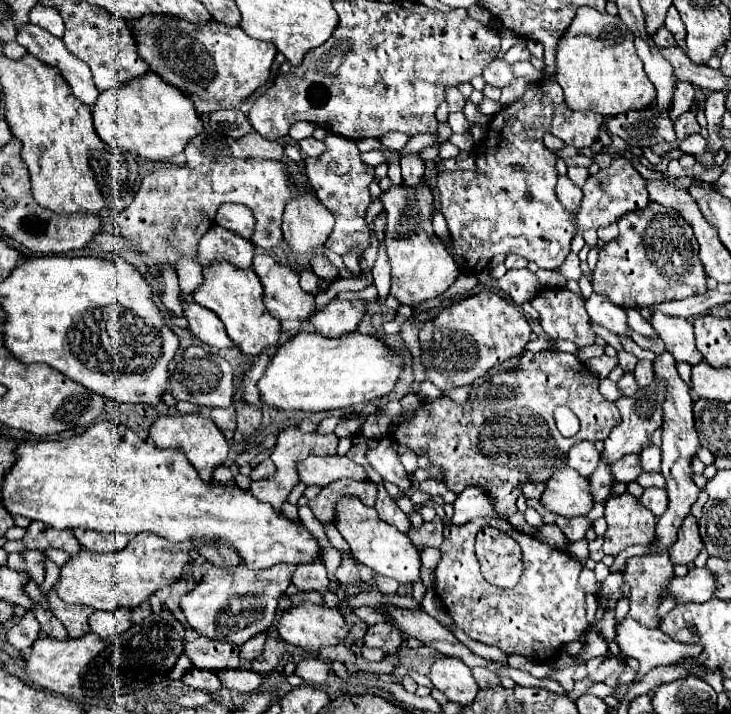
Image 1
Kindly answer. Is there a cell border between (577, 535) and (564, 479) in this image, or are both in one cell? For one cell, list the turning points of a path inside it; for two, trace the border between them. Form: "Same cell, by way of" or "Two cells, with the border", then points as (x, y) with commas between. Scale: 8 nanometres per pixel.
Two cells, with the border (560, 517), (572, 519), (573, 517), (587, 515)

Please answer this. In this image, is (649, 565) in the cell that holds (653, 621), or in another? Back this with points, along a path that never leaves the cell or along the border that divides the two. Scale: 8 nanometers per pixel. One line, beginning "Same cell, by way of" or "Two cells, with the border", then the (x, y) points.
Same cell, by way of (652, 593)

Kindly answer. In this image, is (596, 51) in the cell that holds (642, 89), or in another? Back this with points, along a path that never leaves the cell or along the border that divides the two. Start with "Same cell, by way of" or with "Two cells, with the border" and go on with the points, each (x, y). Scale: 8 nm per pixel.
Same cell, by way of (625, 93)

